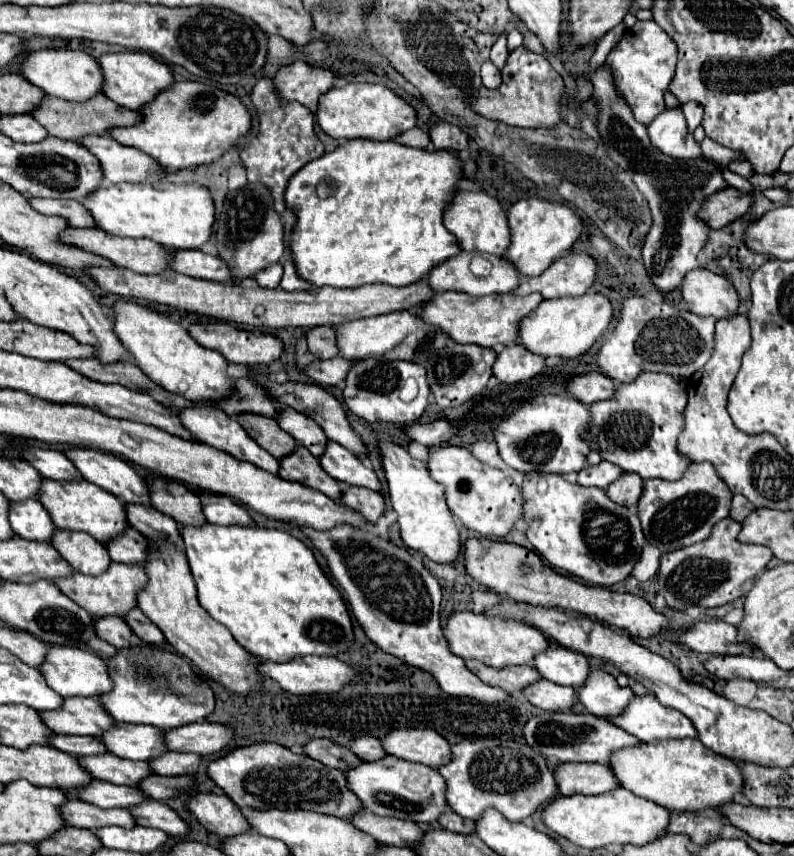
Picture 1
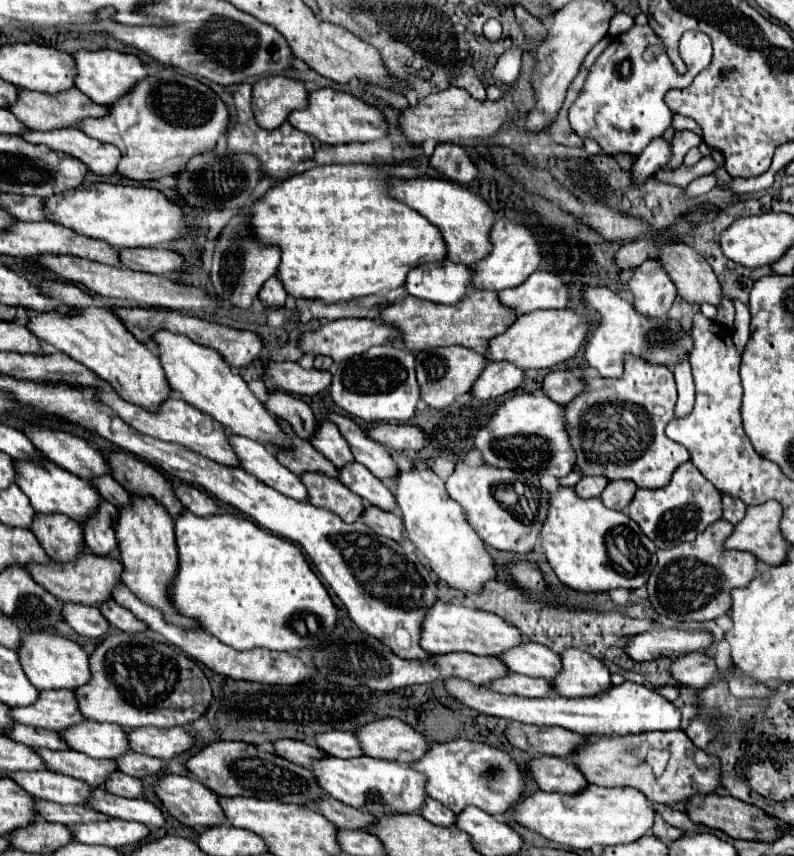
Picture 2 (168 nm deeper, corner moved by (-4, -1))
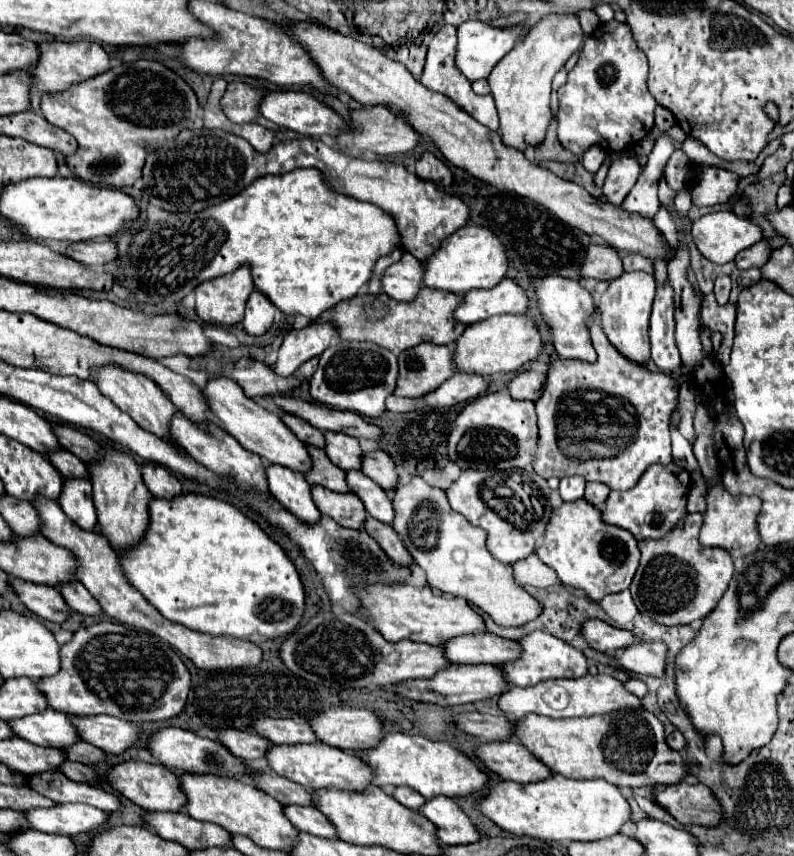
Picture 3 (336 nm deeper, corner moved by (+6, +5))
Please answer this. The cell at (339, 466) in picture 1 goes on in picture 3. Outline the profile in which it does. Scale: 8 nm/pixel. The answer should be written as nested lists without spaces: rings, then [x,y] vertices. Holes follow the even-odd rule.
[[[351,470],[347,472],[347,484],[355,496],[365,504],[369,516],[383,524],[393,522],[393,506],[389,502],[389,496],[385,490],[381,490],[371,478],[367,478],[363,472]]]

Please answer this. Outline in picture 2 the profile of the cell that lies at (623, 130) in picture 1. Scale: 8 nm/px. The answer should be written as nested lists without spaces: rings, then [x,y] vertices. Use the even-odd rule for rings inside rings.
[[[655,258],[645,260],[635,270],[627,286],[633,292],[635,310],[651,318],[667,316],[677,298],[675,282],[671,280],[671,276],[667,276],[663,264],[659,264],[659,260]]]

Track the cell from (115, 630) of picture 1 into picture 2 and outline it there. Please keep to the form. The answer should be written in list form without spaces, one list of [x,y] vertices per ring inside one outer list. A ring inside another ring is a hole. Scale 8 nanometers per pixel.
[[[65,604],[63,618],[77,634],[87,638],[103,638],[111,630],[111,624],[107,624],[107,618],[99,612],[97,606]]]

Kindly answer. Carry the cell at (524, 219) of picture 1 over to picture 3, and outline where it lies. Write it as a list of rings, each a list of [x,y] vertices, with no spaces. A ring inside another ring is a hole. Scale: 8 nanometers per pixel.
[[[463,226],[461,230],[457,230],[449,238],[445,238],[441,242],[441,248],[437,248],[427,260],[423,260],[423,270],[425,270],[423,284],[427,288],[437,288],[437,290],[445,290],[445,292],[453,292],[457,296],[463,296],[469,290],[493,288],[495,284],[499,284],[507,272],[507,256],[505,256],[503,244],[497,240],[497,236],[491,230],[487,230],[483,226]]]

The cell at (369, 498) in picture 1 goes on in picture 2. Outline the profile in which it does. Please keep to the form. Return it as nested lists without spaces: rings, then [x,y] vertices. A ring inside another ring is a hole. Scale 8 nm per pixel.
[[[367,506],[363,510],[363,516],[361,520],[371,528],[375,530],[379,536],[387,536],[391,540],[401,540],[405,534],[403,534],[403,524],[401,524],[401,518],[393,512],[383,512],[381,508],[375,508],[375,506]]]

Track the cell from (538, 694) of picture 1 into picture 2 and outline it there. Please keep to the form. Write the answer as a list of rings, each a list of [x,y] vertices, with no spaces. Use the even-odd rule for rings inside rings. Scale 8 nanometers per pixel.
[[[509,674],[489,684],[489,688],[501,694],[515,694],[515,696],[525,696],[525,698],[547,698],[555,692],[555,686],[549,680],[531,678],[523,674]]]

